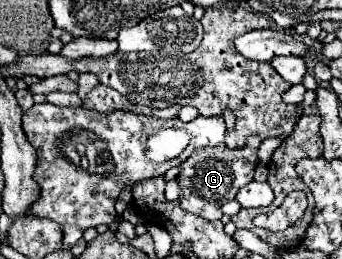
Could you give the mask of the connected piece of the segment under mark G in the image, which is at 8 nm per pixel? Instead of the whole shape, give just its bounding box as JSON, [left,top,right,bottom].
[178,137,260,221]

